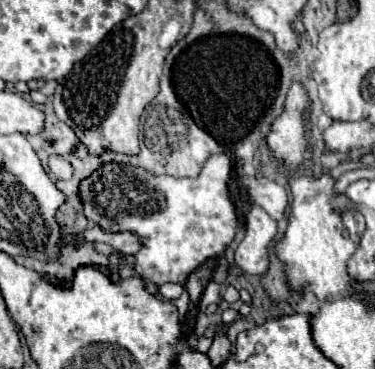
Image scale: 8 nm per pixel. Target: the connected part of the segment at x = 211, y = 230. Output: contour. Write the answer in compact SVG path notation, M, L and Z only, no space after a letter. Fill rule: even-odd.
M226 153L210 155L202 173L194 179L174 179L168 175L156 177L142 167L130 167L122 163L106 163L96 173L80 183L80 199L84 203L84 215L106 231L132 231L140 237L142 249L136 253L136 271L148 283L186 283L188 275L210 257L224 255L224 249L234 239L238 229L238 215L228 193L232 159Z

